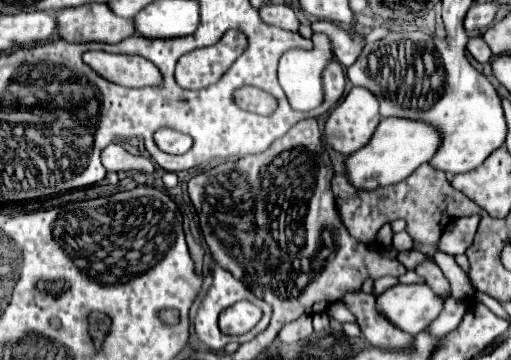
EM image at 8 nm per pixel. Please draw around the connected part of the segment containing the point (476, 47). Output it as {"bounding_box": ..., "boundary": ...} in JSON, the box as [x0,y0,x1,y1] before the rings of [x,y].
{"bounding_box":[468,36,492,62],"boundary":[[[482,36],[470,38],[470,42],[468,42],[468,52],[470,52],[478,62],[488,62],[490,56],[492,56],[492,52],[490,52],[490,48],[484,44]]]}

